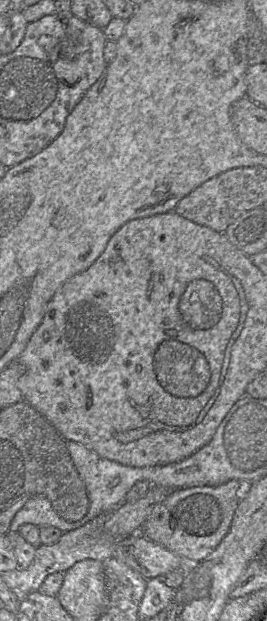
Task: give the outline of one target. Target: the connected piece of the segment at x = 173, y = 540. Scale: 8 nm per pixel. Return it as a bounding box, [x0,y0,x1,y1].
[138,479,239,563]

